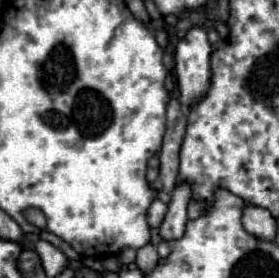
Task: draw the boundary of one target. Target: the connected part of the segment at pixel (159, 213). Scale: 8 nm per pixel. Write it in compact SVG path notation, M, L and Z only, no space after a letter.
M154 199L150 209L148 209L148 225L150 227L160 227L160 223L162 223L162 219L166 215L166 209L168 207L160 199Z

